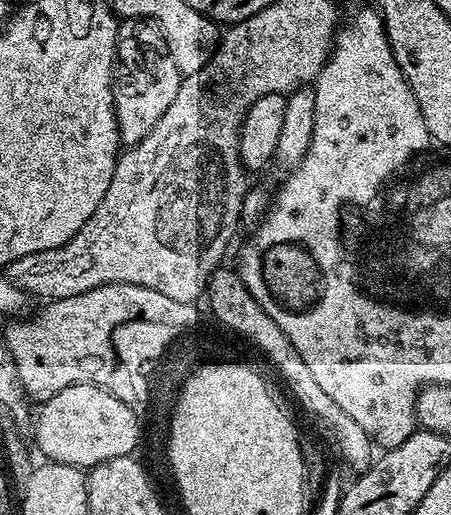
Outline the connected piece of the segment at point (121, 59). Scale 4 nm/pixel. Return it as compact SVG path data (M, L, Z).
M146 16L125 18L118 23L115 49L116 71L113 74L113 109L117 115L117 129L125 146L138 144L167 114L167 106L175 102L182 82L181 71L171 58L159 22Z

